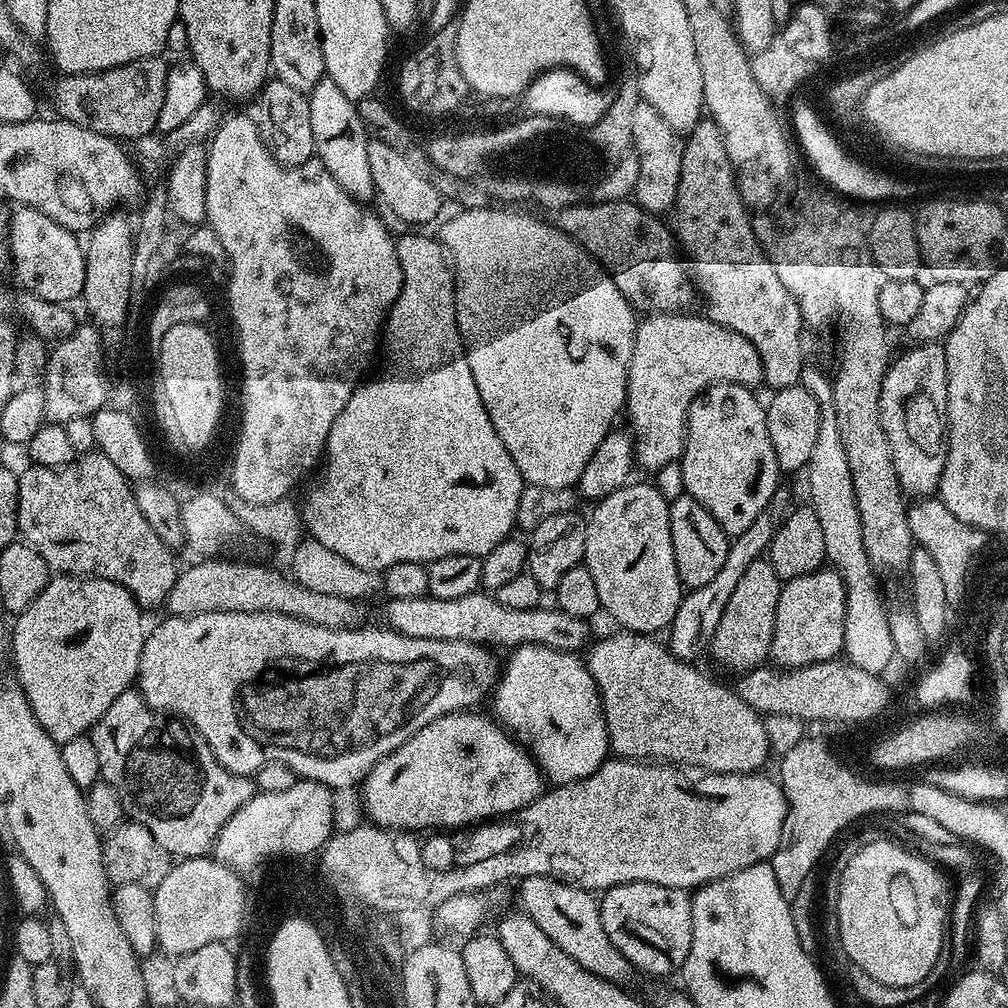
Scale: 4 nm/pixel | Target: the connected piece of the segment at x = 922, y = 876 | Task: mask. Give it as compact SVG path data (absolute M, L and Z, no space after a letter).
M883 838L880 842L874 842L872 845L863 846L859 849L850 862L847 863L841 874L841 882L838 886L837 900L837 918L838 934L841 940L841 946L845 948L851 967L866 970L874 982L882 982L886 986L914 986L914 982L922 982L931 977L931 972L935 970L936 963L940 960L940 951L946 948L946 929L950 924L950 888L944 885L945 873L937 865L933 864L931 859L918 856L915 852L909 852L907 847L891 844L888 838Z

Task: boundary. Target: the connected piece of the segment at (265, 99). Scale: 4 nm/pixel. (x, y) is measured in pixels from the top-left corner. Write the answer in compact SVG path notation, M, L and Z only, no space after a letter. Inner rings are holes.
M272 78L256 93L255 104L254 119L258 138L281 167L302 166L313 159L316 147L314 133L310 127L310 106L305 93L293 90L292 87L286 86L286 82Z

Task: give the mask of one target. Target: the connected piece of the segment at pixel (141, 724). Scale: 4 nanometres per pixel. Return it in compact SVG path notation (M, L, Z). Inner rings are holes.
M129 690L118 694L110 705L110 710L98 718L91 728L94 751L98 753L98 766L103 780L110 782L122 798L124 815L129 821L146 826L154 834L154 842L162 846L172 858L202 856L213 851L222 826L254 794L254 784L247 776L239 776L216 761L216 755L210 750L206 738L191 724L179 719L169 718L145 702L138 690Z

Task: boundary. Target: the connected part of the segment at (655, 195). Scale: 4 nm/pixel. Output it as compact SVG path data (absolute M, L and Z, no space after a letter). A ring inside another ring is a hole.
M640 103L634 106L634 134L632 135L632 148L638 158L638 180L634 200L653 214L662 214L673 207L678 194L678 182L682 174L682 154L684 153L684 140L681 133L674 131L654 110L654 106Z

